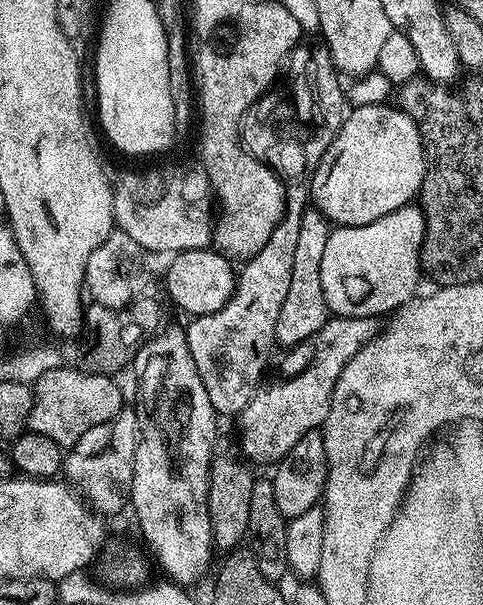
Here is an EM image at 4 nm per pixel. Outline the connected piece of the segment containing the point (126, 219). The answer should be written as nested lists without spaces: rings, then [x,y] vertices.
[[[193,161],[185,167],[118,172],[112,183],[112,218],[146,253],[208,247],[214,230],[214,196],[204,164]]]

